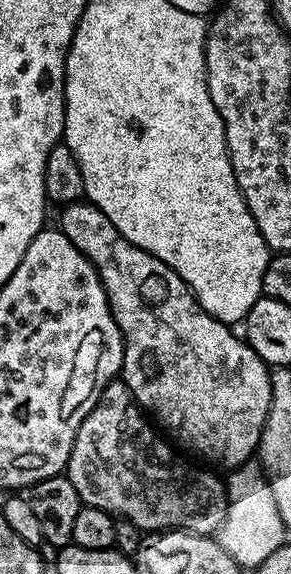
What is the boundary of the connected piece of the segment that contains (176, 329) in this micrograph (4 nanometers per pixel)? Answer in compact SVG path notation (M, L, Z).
M81 200L79 202L67 203L61 210L64 211L60 214L60 222L58 222L59 230L70 240L70 244L74 244L74 248L78 248L92 261L104 285L104 291L110 304L110 312L118 324L120 335L124 337L122 381L128 386L128 390L131 392L133 400L136 401L136 405L144 411L145 415L151 416L159 423L163 433L181 451L189 450L190 453L197 454L198 457L205 458L208 462L217 462L220 466L228 466L227 468L235 468L249 461L257 453L257 446L263 434L263 426L266 424L267 414L271 410L272 370L270 367L263 362L258 356L258 352L254 352L254 348L248 345L247 341L237 331L237 335L232 331L235 329L229 328L225 323L219 322L218 319L210 316L197 304L196 298L190 292L187 284L180 279L178 272L174 272L169 266L162 264L162 260L158 260L150 252L146 252L142 248L130 244L130 240L126 240L126 236L122 236L122 232L118 232L118 228L114 228L114 224L110 224L110 220L106 220L106 216L102 216L102 212L97 206L92 205L87 200Z

